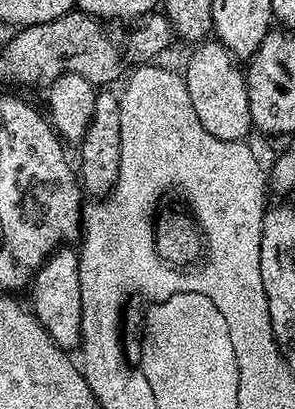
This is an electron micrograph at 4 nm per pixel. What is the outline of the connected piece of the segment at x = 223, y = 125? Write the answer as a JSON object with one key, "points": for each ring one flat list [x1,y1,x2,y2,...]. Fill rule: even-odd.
{"points":[[214,38,197,45,196,52,198,52,198,88,188,87,188,98,192,98,192,110,196,110,200,126,204,126,208,134,216,134,216,138,221,140,245,141,246,135,252,132,254,123,248,110,246,78,239,61]]}

